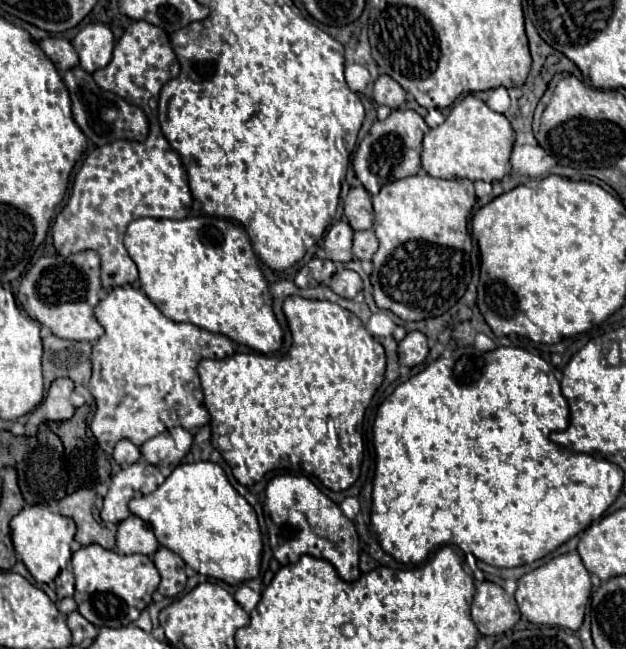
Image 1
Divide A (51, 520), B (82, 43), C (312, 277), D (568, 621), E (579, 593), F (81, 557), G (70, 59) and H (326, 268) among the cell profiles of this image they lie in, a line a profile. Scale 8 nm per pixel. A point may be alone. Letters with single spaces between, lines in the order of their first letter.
A
B
C H
D E
F
G

